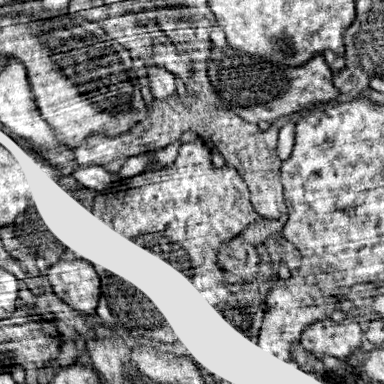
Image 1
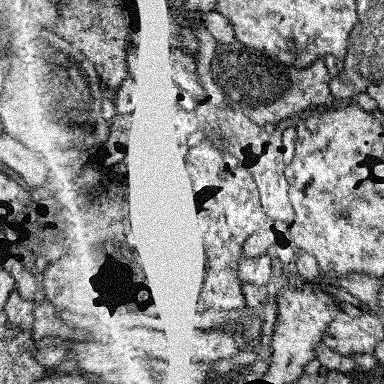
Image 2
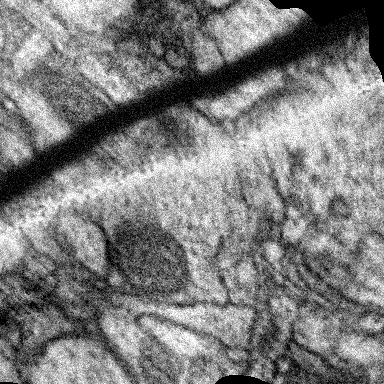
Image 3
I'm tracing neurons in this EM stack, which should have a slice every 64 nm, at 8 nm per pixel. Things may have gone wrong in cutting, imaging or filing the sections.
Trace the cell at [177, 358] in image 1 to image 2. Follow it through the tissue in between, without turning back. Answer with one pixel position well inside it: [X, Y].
[213, 346]

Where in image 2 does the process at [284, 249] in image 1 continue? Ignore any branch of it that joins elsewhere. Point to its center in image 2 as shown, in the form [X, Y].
[308, 268]

